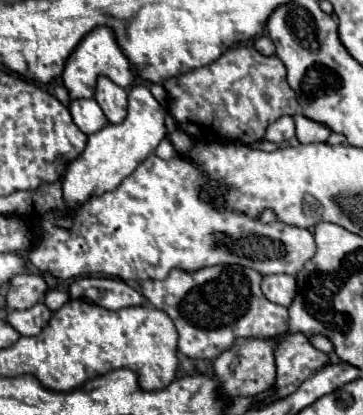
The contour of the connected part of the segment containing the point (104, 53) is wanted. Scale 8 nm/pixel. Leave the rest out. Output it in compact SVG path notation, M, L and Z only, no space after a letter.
M96 28L90 34L86 34L82 38L82 42L76 46L76 50L68 56L68 62L64 66L64 74L62 74L62 84L66 86L70 100L78 100L78 98L94 98L94 90L96 90L96 80L100 76L108 76L114 84L126 88L128 84L132 84L134 74L130 70L128 60L124 58L120 46L116 44L114 32L108 28Z

